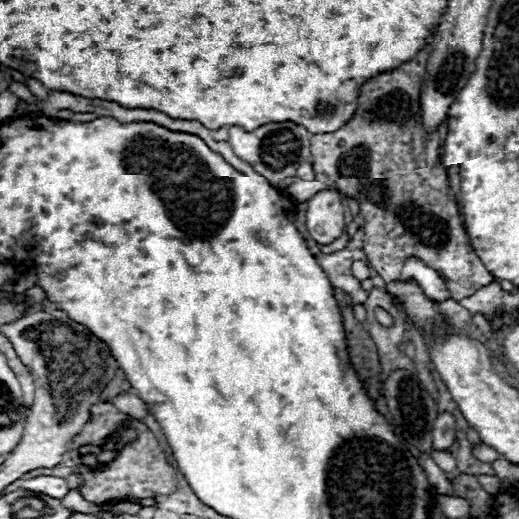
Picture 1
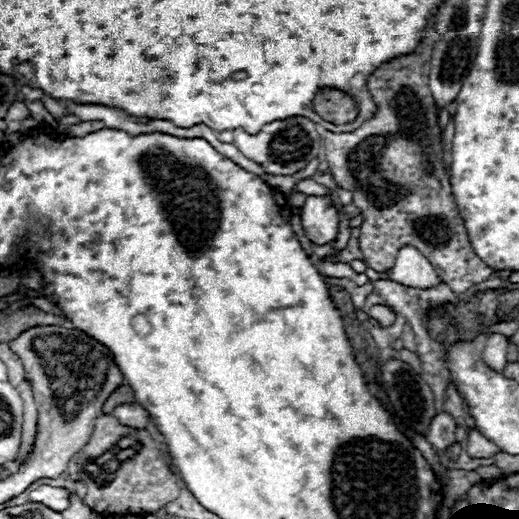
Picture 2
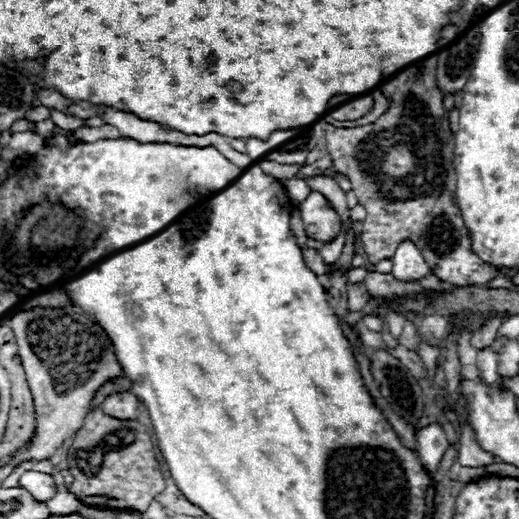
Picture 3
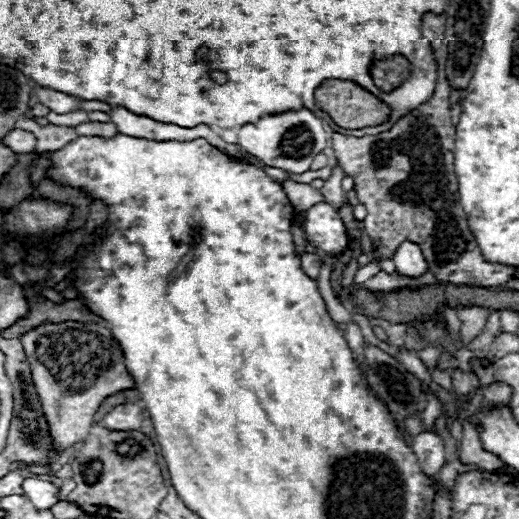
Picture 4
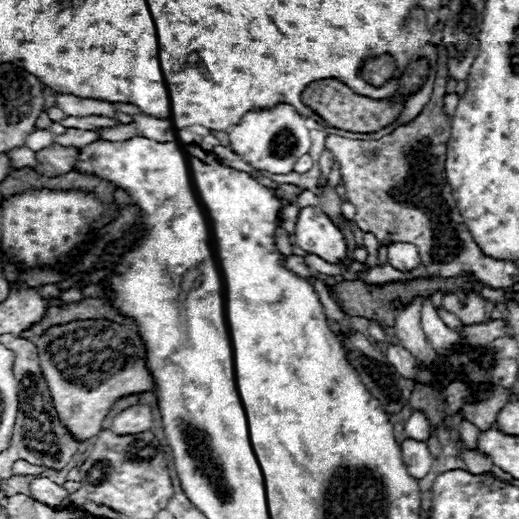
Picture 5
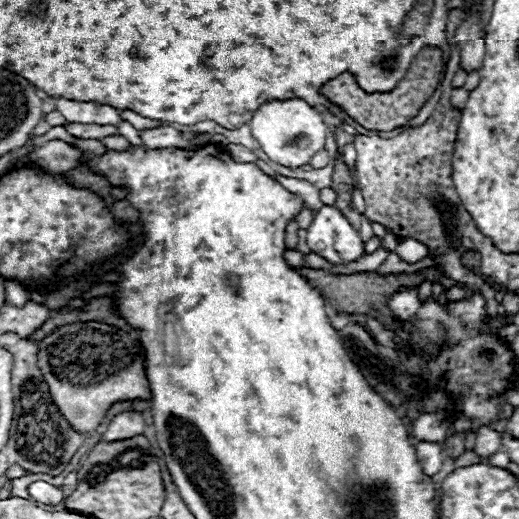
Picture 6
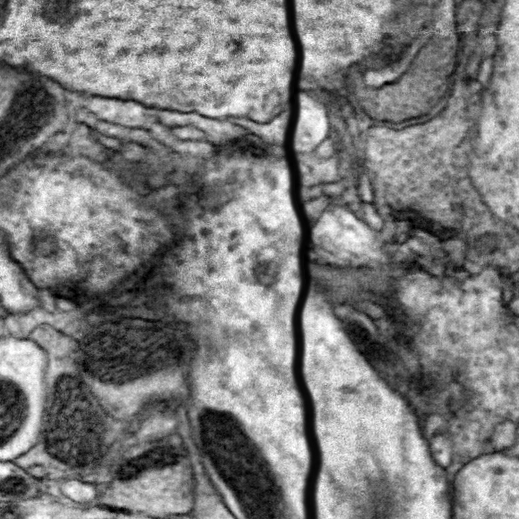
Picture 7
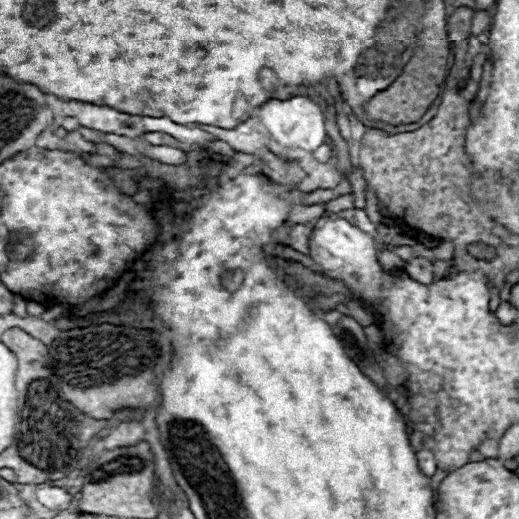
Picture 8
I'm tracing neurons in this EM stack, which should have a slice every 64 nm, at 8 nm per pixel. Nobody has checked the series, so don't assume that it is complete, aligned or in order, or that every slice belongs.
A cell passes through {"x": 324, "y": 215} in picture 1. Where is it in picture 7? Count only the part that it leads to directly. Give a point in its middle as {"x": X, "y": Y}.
{"x": 342, "y": 240}

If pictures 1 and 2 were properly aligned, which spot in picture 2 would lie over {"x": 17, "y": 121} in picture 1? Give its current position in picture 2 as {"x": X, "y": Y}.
{"x": 23, "y": 130}

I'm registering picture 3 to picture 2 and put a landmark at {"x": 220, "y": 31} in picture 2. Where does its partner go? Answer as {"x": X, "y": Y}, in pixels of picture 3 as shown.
{"x": 235, "y": 36}

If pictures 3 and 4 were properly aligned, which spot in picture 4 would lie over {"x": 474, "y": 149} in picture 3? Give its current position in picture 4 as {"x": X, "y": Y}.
{"x": 474, "y": 153}

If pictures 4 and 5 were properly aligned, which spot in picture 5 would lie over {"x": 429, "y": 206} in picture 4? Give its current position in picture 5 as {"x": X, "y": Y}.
{"x": 422, "y": 208}

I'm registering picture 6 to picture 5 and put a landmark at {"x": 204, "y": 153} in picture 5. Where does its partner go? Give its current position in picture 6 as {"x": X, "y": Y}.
{"x": 220, "y": 149}

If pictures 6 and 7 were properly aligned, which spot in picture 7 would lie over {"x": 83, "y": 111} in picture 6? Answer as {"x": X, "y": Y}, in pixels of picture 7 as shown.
{"x": 107, "y": 107}

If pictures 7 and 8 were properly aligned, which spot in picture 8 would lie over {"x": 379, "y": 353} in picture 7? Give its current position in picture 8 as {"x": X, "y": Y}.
{"x": 369, "y": 360}

